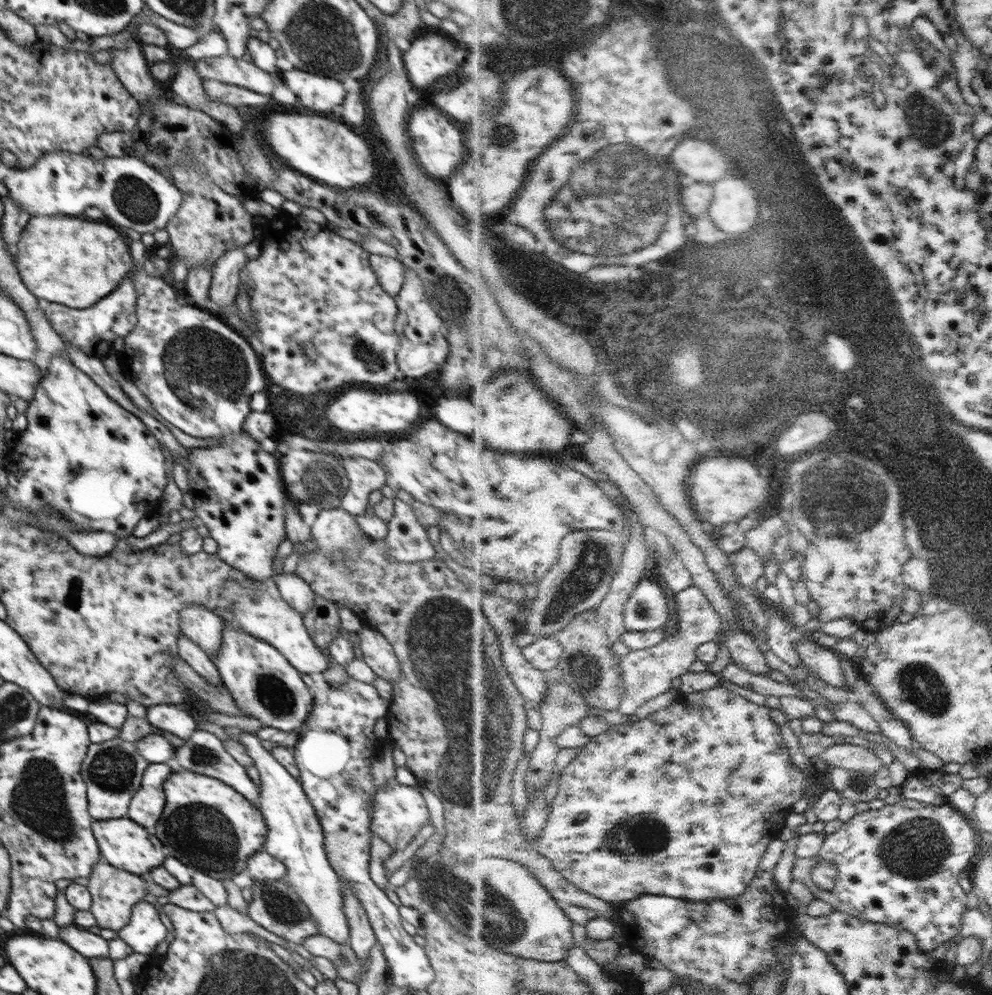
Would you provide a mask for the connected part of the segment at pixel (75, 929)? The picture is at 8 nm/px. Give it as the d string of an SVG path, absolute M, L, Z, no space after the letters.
M75 923L58 928L58 938L87 959L109 959L109 941Z

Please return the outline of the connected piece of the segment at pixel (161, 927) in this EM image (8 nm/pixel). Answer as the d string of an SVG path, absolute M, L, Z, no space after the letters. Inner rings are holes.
M138 901L132 907L130 922L118 931L118 937L132 947L133 952L150 956L166 938L169 924L150 902Z

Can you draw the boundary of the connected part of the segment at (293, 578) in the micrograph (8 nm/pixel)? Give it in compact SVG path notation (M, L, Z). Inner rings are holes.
M295 573L275 574L272 577L278 586L281 597L292 605L296 612L302 616L306 615L310 605L316 599L316 594L311 586Z

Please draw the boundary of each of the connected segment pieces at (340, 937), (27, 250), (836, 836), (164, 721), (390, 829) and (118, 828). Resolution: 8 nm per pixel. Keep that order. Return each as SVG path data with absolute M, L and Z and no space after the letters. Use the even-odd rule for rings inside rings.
M238 734L234 737L254 760L260 776L260 798L258 810L268 833L263 850L281 860L286 866L286 884L300 896L318 926L318 936L326 936L336 944L349 944L350 925L344 913L344 893L340 887L338 873L330 866L324 844L324 830L320 827L312 803L308 800L299 780L280 764L271 752L264 749L256 735Z
M38 216L30 217L28 226L24 226L20 242L18 242L18 254L16 260L17 271L20 279L26 284L26 288L36 298L44 298L48 302L58 303L70 308L84 309L88 308L102 296L110 294L120 280L126 276L126 272L132 268L132 262L128 244L124 242L125 235L120 234L120 230L116 232L114 228L104 226L104 224L96 224L96 222L86 222L80 218L68 218L68 216Z
M903 798L899 803L886 805L878 810L858 813L842 825L836 833L828 835L821 854L797 859L794 863L793 880L800 880L810 886L816 898L830 902L836 911L842 911L872 922L894 923L916 933L919 945L926 952L938 948L946 940L960 936L960 922L966 912L966 892L958 884L960 872L970 866L976 854L976 832L950 804L942 806L924 804L917 800ZM826 859L840 867L840 878L834 890L826 890L816 884L814 872L820 861Z
M175 705L148 706L146 719L150 725L174 734L185 741L198 729L198 722L194 721L192 713L188 713Z
M394 777L377 788L371 808L374 809L372 810L371 831L378 838L382 838L392 848L393 853L402 852L404 848L407 848L421 828L430 820L427 804L418 788L404 786Z
M127 817L98 820L93 822L91 827L94 838L98 840L102 859L120 870L147 877L152 869L162 865L166 859L166 852L159 838Z

